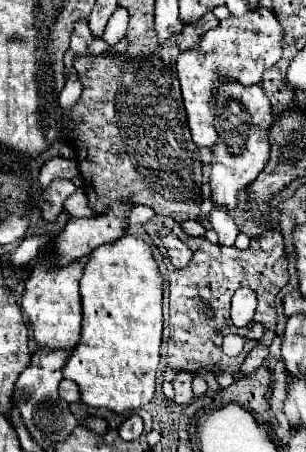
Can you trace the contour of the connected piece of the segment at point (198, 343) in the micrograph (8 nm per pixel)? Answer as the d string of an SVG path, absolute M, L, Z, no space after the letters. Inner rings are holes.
M154 216L150 222L146 222L144 224L144 228L152 228L152 230L160 230L160 228L170 228L170 230L174 230L174 234L178 236L178 238L182 238L186 244L190 244L190 250L192 250L192 254L194 254L194 258L184 266L184 268L174 268L172 264L166 264L164 266L164 280L166 280L166 284L168 284L168 308L170 308L170 320L168 320L168 328L170 328L170 336L168 336L168 354L166 354L166 364L170 366L170 368L174 368L174 370L184 370L184 372L200 372L200 370L208 370L208 372L230 372L230 374L234 374L234 372L238 372L240 370L240 366L242 366L242 362L244 362L244 358L246 358L246 354L258 344L258 342L254 342L254 340L248 340L246 338L246 334L248 334L248 328L236 328L234 324L232 324L232 320L230 320L230 300L232 300L232 296L234 296L234 292L236 292L236 288L240 288L240 286L250 286L254 292L256 292L256 296L258 296L258 310L256 310L256 316L254 316L254 324L262 324L264 328L266 328L266 332L270 332L270 334L266 334L266 340L270 340L272 342L272 332L274 332L274 328L276 328L276 304L274 304L274 298L276 298L276 294L288 284L288 280L290 280L290 276L288 276L288 254L286 254L286 248L284 248L284 240L282 240L282 234L278 232L278 230L268 230L268 232L264 232L262 236L256 236L256 238L252 238L252 244L250 244L250 248L248 250L238 250L238 248L226 248L226 246L214 246L214 244L210 244L206 238L190 238L188 234L184 234L182 232L182 228L180 228L180 224L176 224L172 218L167 216ZM228 332L236 332L236 334L240 334L242 338L246 338L246 344L244 344L244 350L236 356L236 358L228 358L224 352L222 352L222 338L228 334Z

